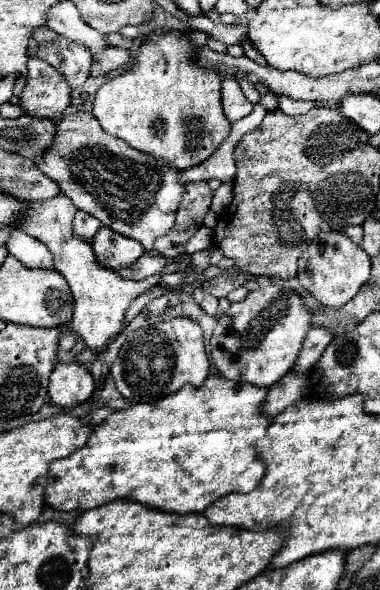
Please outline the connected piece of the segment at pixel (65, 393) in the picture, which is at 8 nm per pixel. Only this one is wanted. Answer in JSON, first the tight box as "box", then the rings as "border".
{"box":[48,362,94,406],"border":[[[58,362],[50,374],[48,394],[56,406],[76,406],[86,402],[94,392],[92,374],[78,362]]]}

